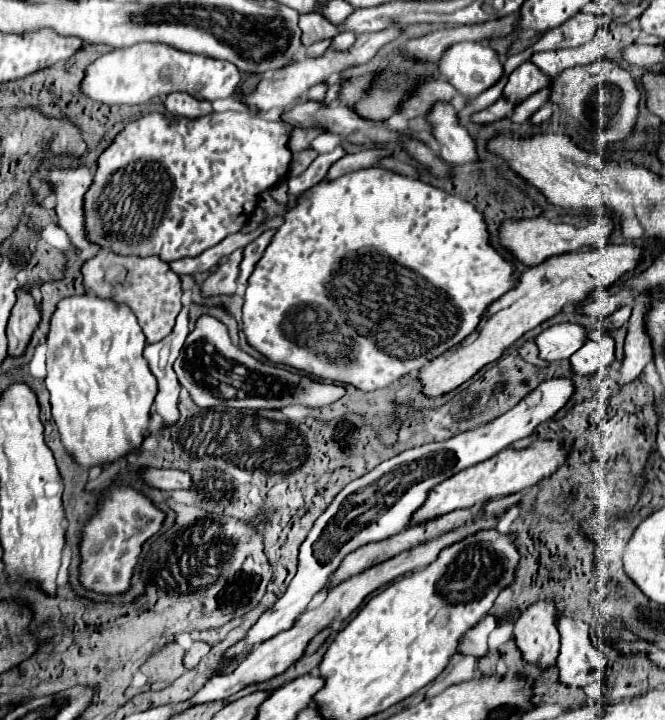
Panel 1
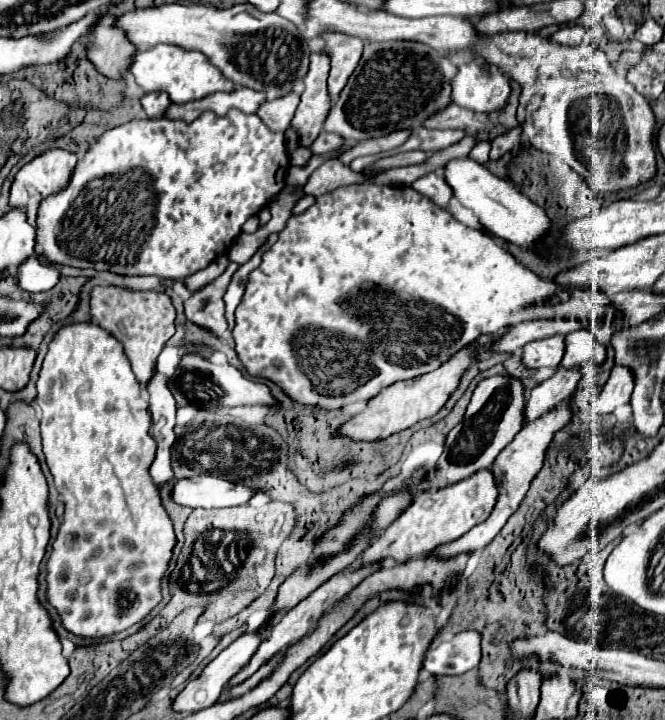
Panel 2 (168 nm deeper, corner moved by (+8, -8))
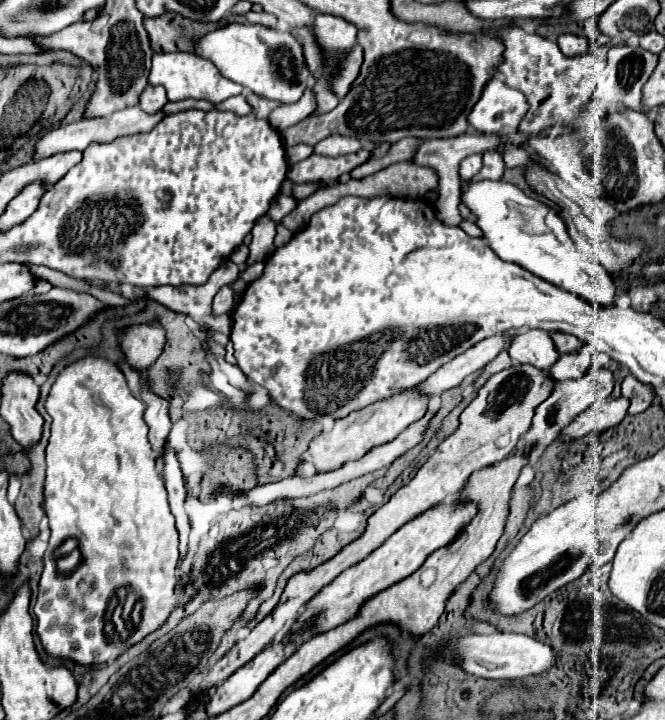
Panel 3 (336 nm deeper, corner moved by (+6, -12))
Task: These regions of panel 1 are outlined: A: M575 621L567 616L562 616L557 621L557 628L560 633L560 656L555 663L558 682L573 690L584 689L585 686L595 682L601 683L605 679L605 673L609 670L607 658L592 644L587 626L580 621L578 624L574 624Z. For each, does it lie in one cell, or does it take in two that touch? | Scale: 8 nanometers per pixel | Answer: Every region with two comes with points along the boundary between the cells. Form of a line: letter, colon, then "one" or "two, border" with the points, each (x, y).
A: one

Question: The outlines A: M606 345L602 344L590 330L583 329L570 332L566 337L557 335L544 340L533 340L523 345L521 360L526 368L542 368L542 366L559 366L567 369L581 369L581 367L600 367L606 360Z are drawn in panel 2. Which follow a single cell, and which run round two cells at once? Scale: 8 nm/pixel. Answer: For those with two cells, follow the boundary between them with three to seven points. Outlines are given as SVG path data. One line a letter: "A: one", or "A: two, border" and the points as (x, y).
A: two, border (565, 337), (565, 351), (559, 362), (560, 366)

